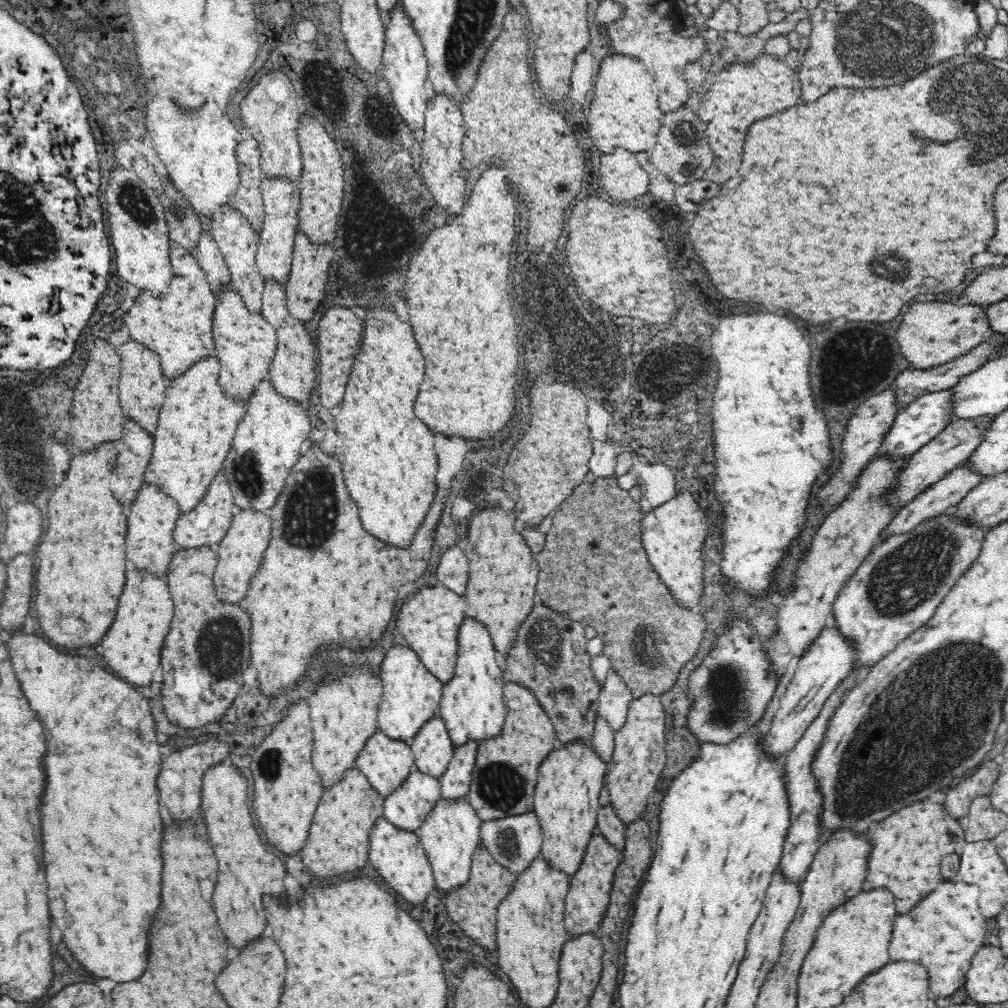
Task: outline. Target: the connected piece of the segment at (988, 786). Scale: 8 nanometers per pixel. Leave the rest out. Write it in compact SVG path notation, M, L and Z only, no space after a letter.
M992 760L977 766L972 776L960 781L945 793L943 808L947 815L956 820L968 816L972 800L989 795L999 774L1000 765Z

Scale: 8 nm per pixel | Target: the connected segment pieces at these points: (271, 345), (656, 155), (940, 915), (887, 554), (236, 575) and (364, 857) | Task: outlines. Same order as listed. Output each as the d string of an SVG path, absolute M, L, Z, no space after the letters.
M232 284L221 286L215 294L216 308L212 320L212 336L216 344L216 352L220 358L220 374L218 385L228 392L232 398L248 401L253 386L261 379L268 378L271 358L277 347L277 329L266 319L262 312L252 312L246 308L242 295Z
M688 106L664 114L656 133L656 142L651 153L650 167L658 170L676 185L683 185L704 179L714 160L713 150L706 136L706 124Z
M942 882L910 914L898 916L898 960L920 960L930 974L930 990L950 996L964 986L970 962L986 938L986 918L978 908L976 886Z
M947 512L930 518L928 522L922 522L912 532L892 536L873 548L871 554L861 562L858 570L841 588L831 610L831 624L853 649L854 660L847 677L857 674L858 670L869 670L878 664L896 648L897 644L920 628L934 614L950 587L954 586L961 574L978 558L984 535L984 530L976 529L965 521L954 521Z
M253 507L237 509L229 529L218 543L218 560L213 574L218 597L228 600L228 602L238 602L240 598L244 598L252 576L261 565L271 534L272 519L266 514L266 511Z
M348 768L346 774L342 774L342 780L332 784L330 788L326 788L324 796L321 796L321 799L318 801L318 810L312 816L310 834L308 834L308 838L304 842L304 848L302 848L302 858L304 858L306 866L310 870L314 870L316 876L336 876L338 872L334 872L334 870L352 872L352 870L360 868L364 862L369 860L370 829L375 820L383 815L385 800L386 797L374 789L370 779L361 770Z

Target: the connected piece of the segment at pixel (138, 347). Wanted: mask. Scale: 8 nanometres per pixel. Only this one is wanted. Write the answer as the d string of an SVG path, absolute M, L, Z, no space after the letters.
M134 339L128 340L117 347L121 356L121 379L119 382L119 397L122 410L126 414L130 414L134 420L138 420L150 434L154 434L156 430L156 420L158 420L158 412L164 400L164 392L170 384L170 378L164 376L162 368L160 368L160 356L146 348L140 342L134 342Z

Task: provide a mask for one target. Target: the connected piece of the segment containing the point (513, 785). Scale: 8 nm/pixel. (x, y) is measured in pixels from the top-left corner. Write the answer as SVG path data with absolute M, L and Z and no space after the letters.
M505 681L504 705L507 710L502 730L493 737L478 741L475 767L471 774L469 791L466 794L474 809L477 810L478 817L483 821L533 810L532 798L534 798L534 788L537 784L538 767L542 759L546 758L546 755L557 745L557 736L552 719L530 687L525 687L516 681Z

